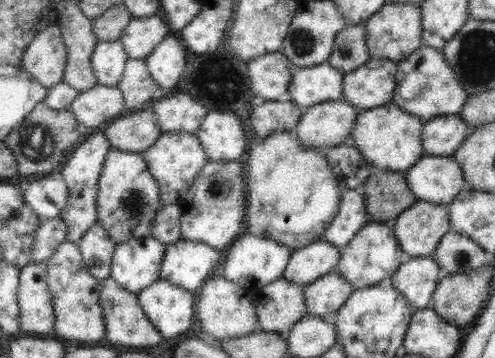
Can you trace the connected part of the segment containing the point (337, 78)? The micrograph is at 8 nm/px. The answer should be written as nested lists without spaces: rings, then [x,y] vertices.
[[[328,61],[294,70],[288,94],[290,101],[305,109],[326,101],[342,100],[344,73]]]

